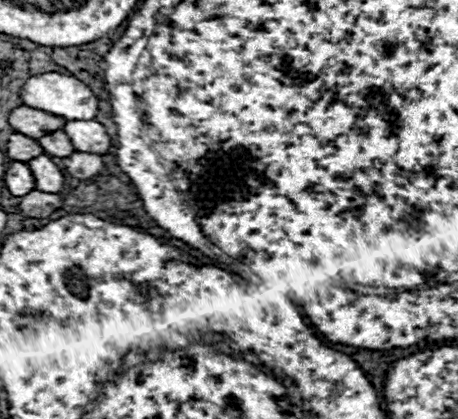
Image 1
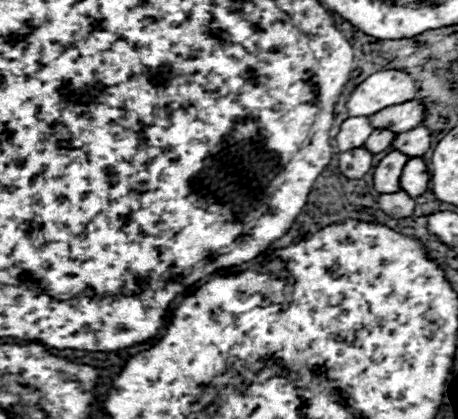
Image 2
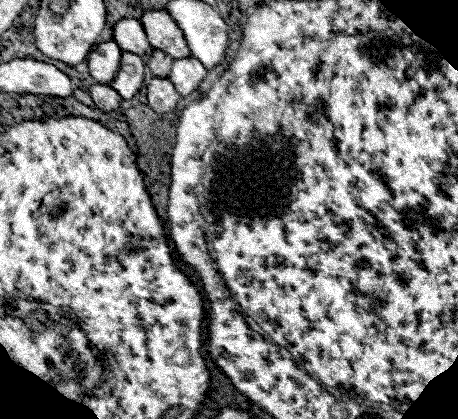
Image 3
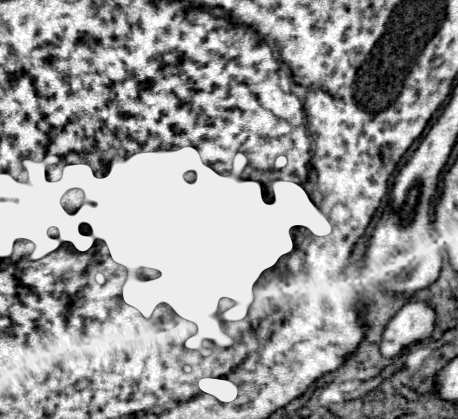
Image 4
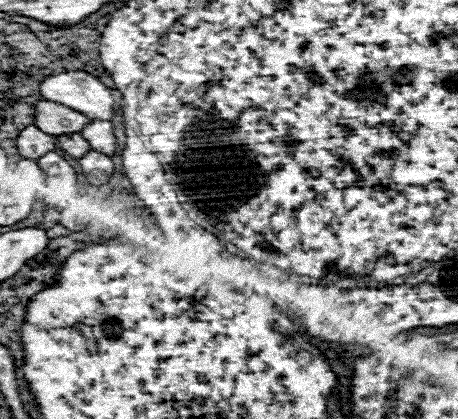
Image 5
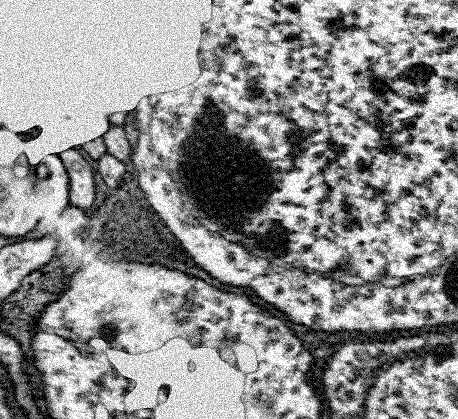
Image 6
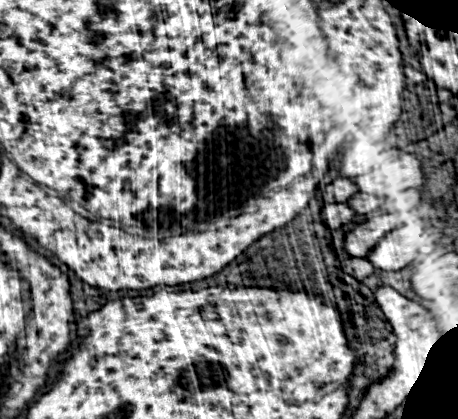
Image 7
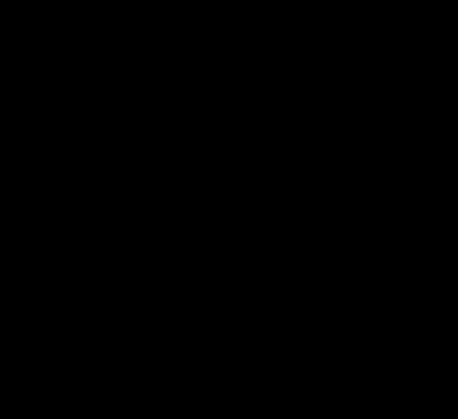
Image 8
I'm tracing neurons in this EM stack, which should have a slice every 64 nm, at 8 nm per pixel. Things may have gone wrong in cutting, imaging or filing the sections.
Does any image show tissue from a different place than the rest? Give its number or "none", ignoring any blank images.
4

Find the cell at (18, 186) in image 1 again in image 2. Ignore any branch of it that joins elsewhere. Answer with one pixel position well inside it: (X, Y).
(415, 176)

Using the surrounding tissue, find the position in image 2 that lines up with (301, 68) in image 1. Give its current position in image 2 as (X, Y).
(154, 65)

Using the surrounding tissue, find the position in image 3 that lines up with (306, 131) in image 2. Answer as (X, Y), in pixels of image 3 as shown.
(226, 103)

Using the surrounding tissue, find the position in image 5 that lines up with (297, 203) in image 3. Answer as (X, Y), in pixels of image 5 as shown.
(261, 157)

